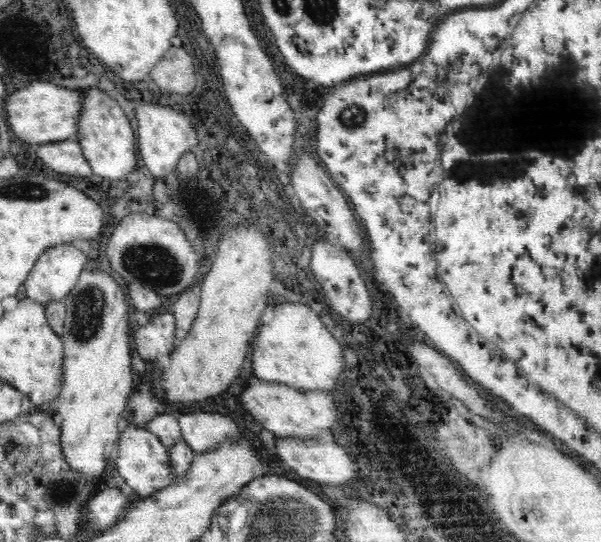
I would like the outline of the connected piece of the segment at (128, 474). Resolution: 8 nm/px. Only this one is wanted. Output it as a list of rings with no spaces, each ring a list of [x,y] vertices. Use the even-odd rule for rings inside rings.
[[[130,424],[125,429],[119,437],[118,458],[115,463],[117,471],[124,478],[127,485],[141,497],[150,496],[150,494],[170,486],[177,477],[174,476],[172,467],[169,466],[168,448],[164,446],[158,436],[146,431],[145,428],[138,428],[138,426]]]

